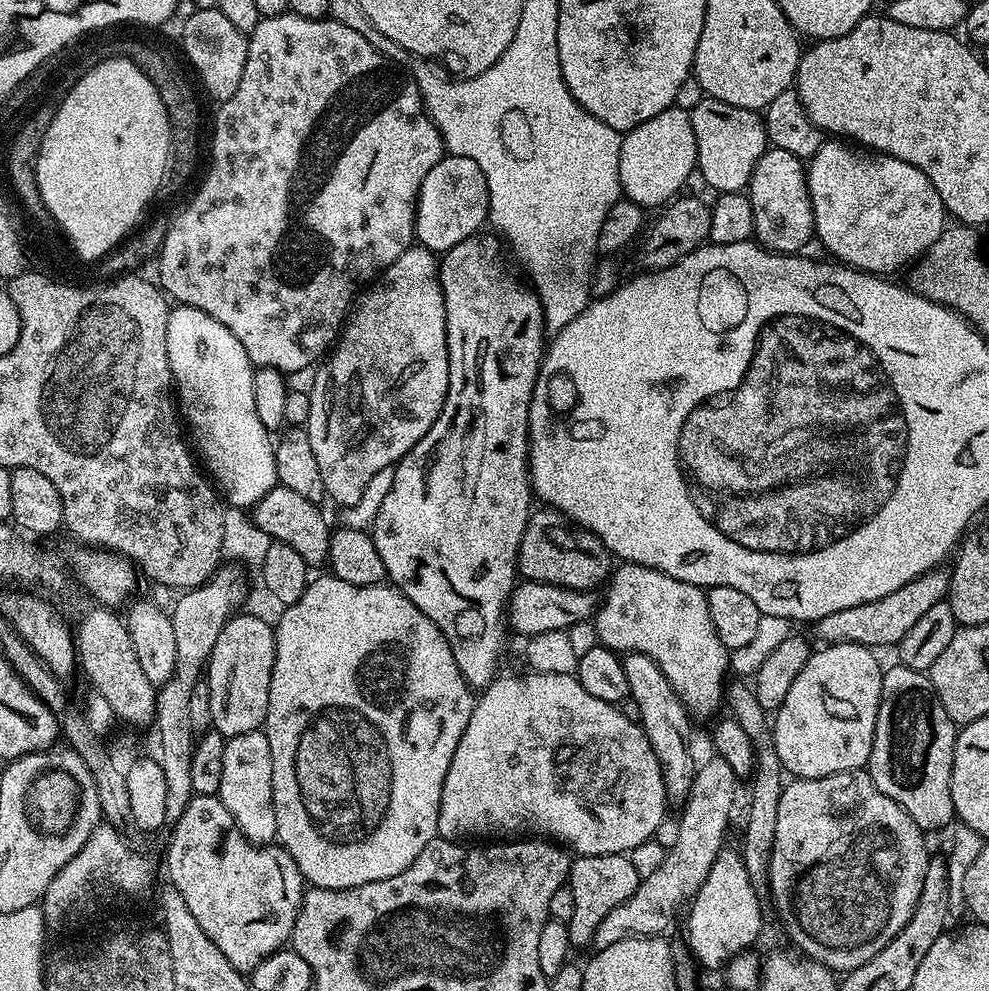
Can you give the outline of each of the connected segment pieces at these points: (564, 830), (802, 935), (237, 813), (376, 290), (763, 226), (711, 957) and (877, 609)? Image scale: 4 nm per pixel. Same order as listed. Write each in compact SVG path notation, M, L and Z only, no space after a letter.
M529 671L527 675L528 677L501 675L479 693L474 710L470 714L470 722L466 722L466 730L458 742L458 750L454 750L454 758L450 758L450 770L446 770L446 782L442 782L442 802L438 810L437 833L445 840L457 842L467 841L469 839L467 836L512 838L517 834L540 833L581 856L628 854L631 853L631 848L642 847L659 830L660 823L668 812L668 804L670 805L670 797L664 785L664 771L646 738L644 729L637 721L622 715L617 705L607 704L602 702L602 698L586 694L586 690L582 690L580 681L575 675L542 674L533 671Z
M853 770L851 772L839 772L830 774L822 778L810 778L809 780L793 779L785 783L782 802L778 802L778 830L774 830L774 846L772 847L772 857L768 866L768 886L770 889L770 900L776 903L776 912L780 915L780 920L784 923L784 928L788 931L788 936L797 944L799 951L807 959L817 960L820 964L825 964L837 974L853 972L862 962L870 962L886 942L890 942L910 922L914 914L914 906L918 906L918 894L922 894L922 878L926 878L926 866L930 859L930 851L924 845L925 833L898 806L898 802L891 800L878 786L874 786L872 775L866 770Z
M263 730L227 737L226 754L222 758L222 786L218 795L245 838L261 846L271 845L276 840L270 742Z
M413 244L367 285L353 301L335 346L317 370L309 391L310 414L304 427L321 471L325 493L330 500L353 508L374 475L399 463L425 436L445 404L449 354L437 255L422 245Z
M769 147L761 154L752 171L746 195L754 210L755 239L768 251L796 254L814 238L816 223L808 193L806 164L790 154L790 150Z
M726 846L717 854L705 882L690 902L692 906L686 920L686 938L684 940L693 959L703 967L705 965L708 968L718 967L717 969L719 969L733 956L749 949L762 930L761 899L750 884L741 851L736 848L730 850L730 848Z
M933 570L922 574L918 578L914 578L910 582L906 582L906 586L902 586L898 590L894 590L894 594L886 594L886 598L878 598L874 602L866 602L858 606L850 606L846 610L838 610L834 614L826 614L826 618L815 621L816 636L821 641L821 645L830 644L863 644L873 650L881 650L887 644L892 646L899 645L902 638L906 638L909 632L918 621L928 613L931 608L938 606L938 602L946 599L948 594L948 577L949 573L944 570Z

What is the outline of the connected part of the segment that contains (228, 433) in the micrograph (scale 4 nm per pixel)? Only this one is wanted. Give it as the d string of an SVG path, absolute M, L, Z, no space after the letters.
M188 304L173 307L168 313L166 354L170 358L170 370L172 379L175 381L174 388L178 393L178 404L182 409L187 431L190 436L192 431L191 439L194 441L195 451L198 456L200 451L199 459L202 464L204 459L203 467L207 475L214 481L219 495L231 507L243 510L255 508L265 494L277 487L278 481L273 437L268 428L262 426L262 418L258 418L258 410L254 410L252 359L248 357L246 350L242 350L242 342L238 342L238 338L234 338L234 334L230 334L230 330L226 330L226 326L218 322L218 318L192 308Z

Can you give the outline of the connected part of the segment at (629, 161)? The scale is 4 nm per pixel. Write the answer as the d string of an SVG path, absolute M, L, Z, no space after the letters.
M670 107L660 111L654 118L647 119L627 131L620 141L619 150L619 182L621 193L643 208L661 207L671 201L685 184L685 178L696 167L697 139L694 138L691 113L678 107Z

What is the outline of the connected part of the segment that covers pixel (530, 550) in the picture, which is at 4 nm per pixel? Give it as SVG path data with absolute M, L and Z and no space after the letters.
M555 510L533 511L526 526L526 534L522 534L522 542L518 550L516 567L524 580L537 580L543 584L562 586L579 592L592 592L599 589L614 571L614 557L608 547L593 534L578 524L573 524L568 517Z

